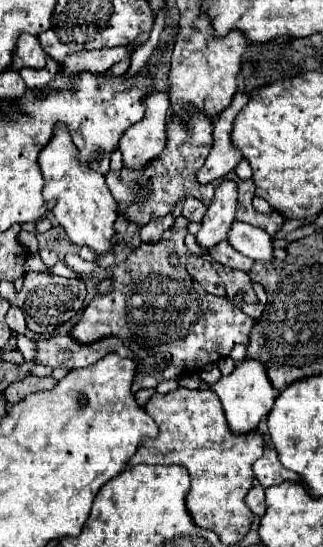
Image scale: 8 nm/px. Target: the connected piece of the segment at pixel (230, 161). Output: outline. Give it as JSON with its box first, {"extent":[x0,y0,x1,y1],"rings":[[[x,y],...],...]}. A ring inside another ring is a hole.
{"extent":[197,92,249,184],"rings":[[[237,92],[235,98],[231,100],[231,104],[215,118],[215,132],[213,132],[213,146],[211,152],[203,164],[203,168],[197,174],[197,180],[207,184],[207,182],[215,182],[221,176],[229,174],[231,170],[235,170],[235,166],[239,164],[241,150],[233,144],[231,140],[231,132],[233,132],[233,122],[237,118],[237,114],[241,112],[241,108],[249,102],[249,94],[241,94]]]}

